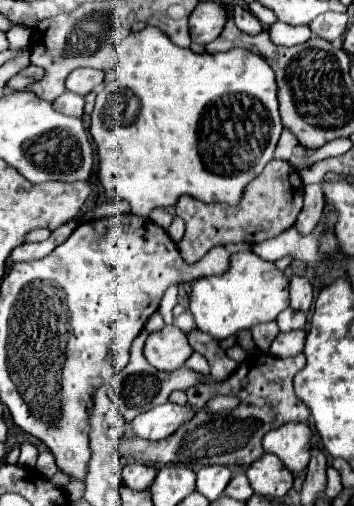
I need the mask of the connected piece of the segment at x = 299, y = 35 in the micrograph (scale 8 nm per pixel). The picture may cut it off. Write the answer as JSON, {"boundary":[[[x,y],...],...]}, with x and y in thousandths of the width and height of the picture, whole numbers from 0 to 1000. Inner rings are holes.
{"boundary":[[[777,43],[760,51],[760,71],[782,91],[833,91],[845,83],[862,83],[879,71],[879,59],[873,51],[811,51],[799,43]]]}

